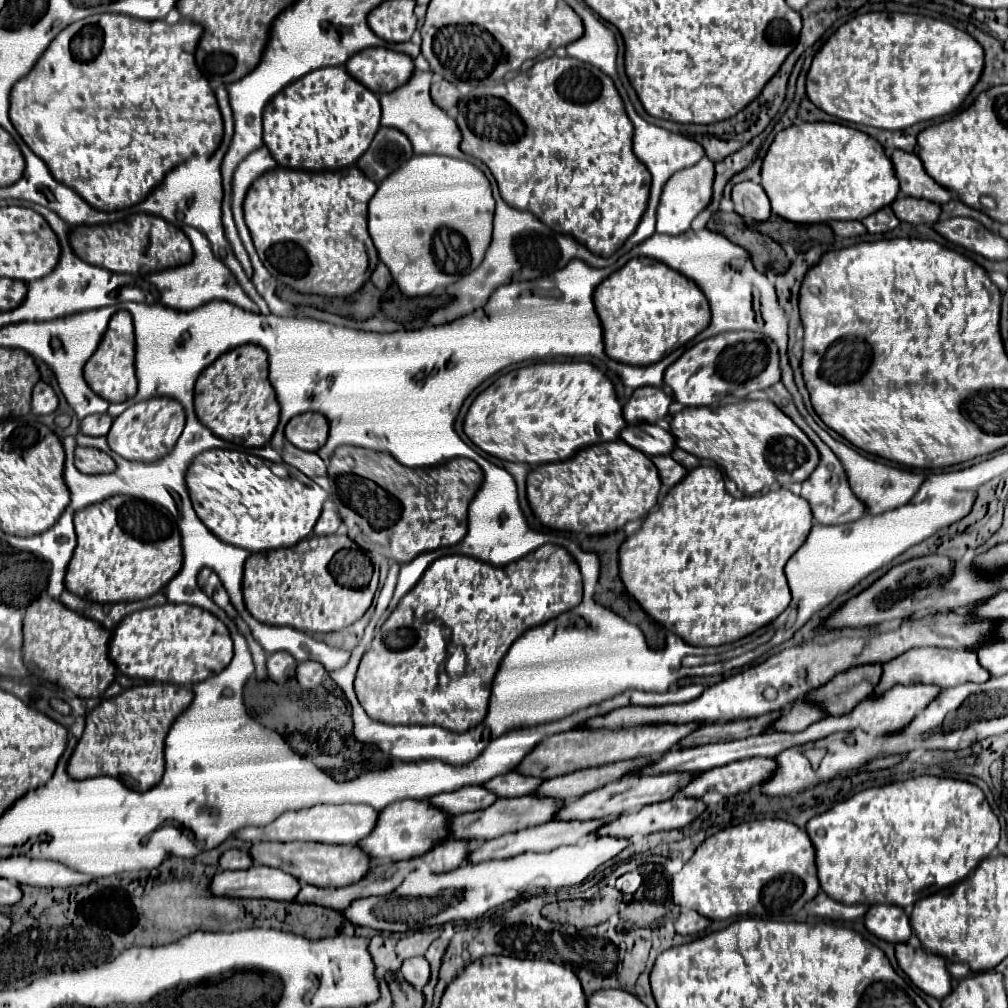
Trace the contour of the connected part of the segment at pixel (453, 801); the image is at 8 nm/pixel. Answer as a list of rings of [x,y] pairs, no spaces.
[[[473,785],[473,787],[461,787],[461,791],[437,795],[437,799],[429,801],[451,815],[461,815],[467,811],[479,811],[493,805],[497,801],[497,795],[485,789],[483,785]]]

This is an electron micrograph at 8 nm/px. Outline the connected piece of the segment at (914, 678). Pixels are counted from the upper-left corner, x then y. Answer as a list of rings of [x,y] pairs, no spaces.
[[[919,647],[909,649],[907,653],[899,655],[897,659],[891,659],[889,663],[883,663],[883,677],[881,685],[875,687],[875,691],[885,691],[893,687],[895,683],[911,685],[911,683],[933,683],[941,689],[955,687],[967,681],[973,683],[985,683],[991,679],[991,673],[979,663],[977,653],[973,651],[955,651],[955,649],[935,649],[935,647]]]

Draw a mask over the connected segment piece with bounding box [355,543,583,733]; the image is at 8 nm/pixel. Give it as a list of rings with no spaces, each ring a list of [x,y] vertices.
[[[553,543],[503,567],[481,563],[467,555],[439,557],[375,633],[357,671],[357,699],[367,715],[379,723],[437,725],[455,733],[469,731],[487,715],[493,677],[513,641],[527,629],[571,611],[581,599],[583,581],[579,565],[565,547]]]

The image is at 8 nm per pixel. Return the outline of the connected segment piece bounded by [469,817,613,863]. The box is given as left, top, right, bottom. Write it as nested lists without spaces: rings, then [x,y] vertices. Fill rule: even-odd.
[[[613,817],[609,819],[589,819],[589,821],[549,821],[549,823],[543,823],[543,825],[537,825],[537,827],[527,827],[525,831],[515,831],[515,833],[509,833],[509,835],[501,835],[497,839],[489,839],[485,843],[481,843],[479,847],[475,847],[469,855],[469,859],[473,863],[479,863],[479,861],[485,861],[485,859],[505,859],[505,857],[513,857],[513,855],[519,855],[519,853],[525,853],[525,851],[551,851],[551,849],[557,849],[561,845],[573,845],[573,843],[579,843],[583,837],[587,835],[593,835],[601,825],[613,821]]]

